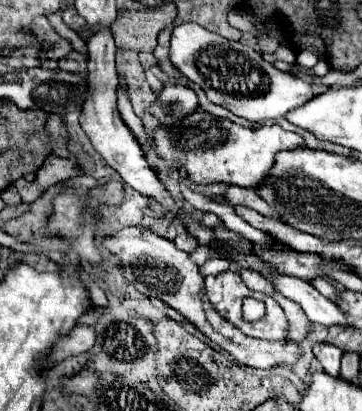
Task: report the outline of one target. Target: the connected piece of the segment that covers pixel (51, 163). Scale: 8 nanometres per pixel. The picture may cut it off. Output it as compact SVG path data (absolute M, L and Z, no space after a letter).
M48 155L44 165L36 171L34 177L40 177L46 181L46 189L64 181L64 179L70 179L74 177L76 173L76 161L74 159L62 159L62 157L56 157L56 155Z

